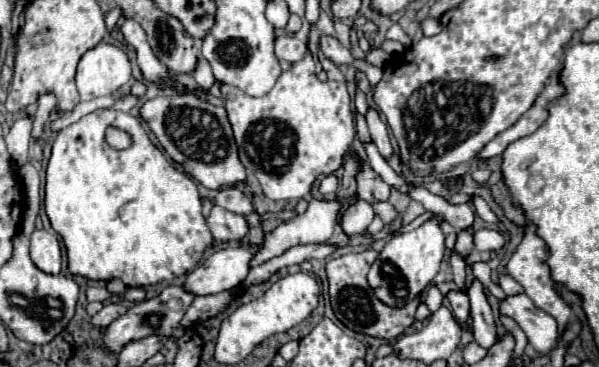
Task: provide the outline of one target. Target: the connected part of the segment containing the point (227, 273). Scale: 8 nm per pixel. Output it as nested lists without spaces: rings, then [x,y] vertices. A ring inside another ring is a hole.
[[[247,244],[217,250],[201,266],[187,274],[185,290],[197,296],[233,290],[241,280],[245,280],[251,260],[253,252]]]

